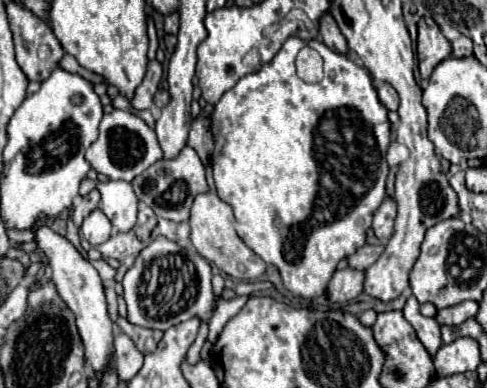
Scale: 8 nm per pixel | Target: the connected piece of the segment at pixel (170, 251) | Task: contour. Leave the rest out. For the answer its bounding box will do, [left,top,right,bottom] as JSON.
[123,236,247,330]

